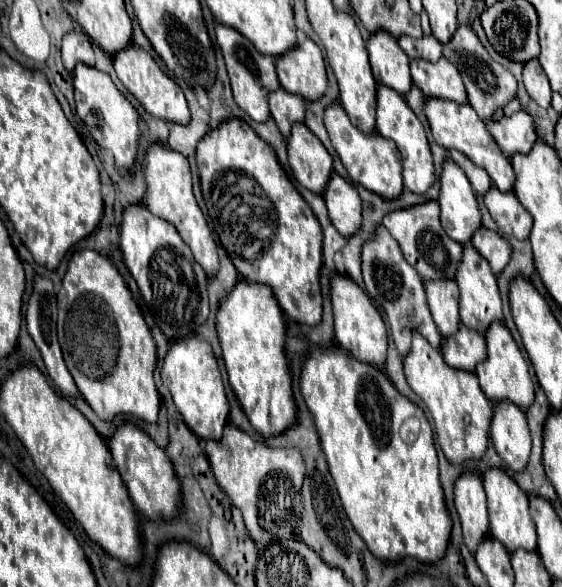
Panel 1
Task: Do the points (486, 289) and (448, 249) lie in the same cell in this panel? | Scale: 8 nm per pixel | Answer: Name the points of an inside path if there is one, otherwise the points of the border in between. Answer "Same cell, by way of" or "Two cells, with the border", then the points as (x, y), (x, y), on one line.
Two cells, with the border (455, 280), (457, 264), (461, 261), (463, 244)

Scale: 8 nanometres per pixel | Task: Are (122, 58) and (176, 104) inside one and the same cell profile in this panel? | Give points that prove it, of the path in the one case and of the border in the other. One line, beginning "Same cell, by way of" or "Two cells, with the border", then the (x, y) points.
Same cell, by way of (144, 73), (161, 98)

